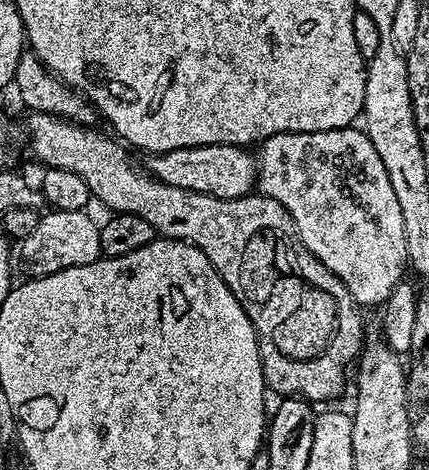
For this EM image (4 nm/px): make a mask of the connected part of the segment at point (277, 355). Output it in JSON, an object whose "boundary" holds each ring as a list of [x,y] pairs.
{"boundary":[[[39,111],[29,116],[26,131],[30,134],[30,147],[36,158],[46,167],[68,169],[80,173],[88,185],[91,196],[114,213],[132,213],[144,217],[159,236],[179,239],[200,248],[204,257],[212,261],[216,273],[232,289],[232,293],[245,309],[258,334],[258,348],[262,358],[262,372],[266,386],[278,397],[309,399],[319,405],[325,399],[334,399],[346,383],[346,370],[362,354],[364,322],[358,302],[348,293],[344,281],[336,277],[318,258],[302,244],[292,217],[280,205],[261,193],[241,195],[239,199],[218,199],[203,191],[180,189],[176,185],[161,183],[149,170],[141,171],[130,160],[131,152],[117,138],[101,135],[88,125],[71,123],[69,119],[55,119]]]}

